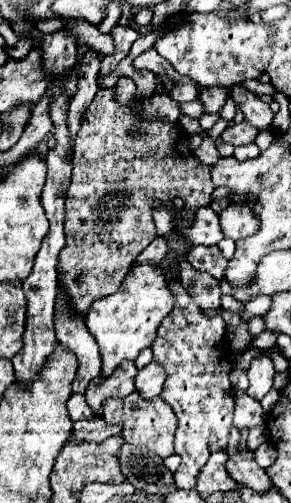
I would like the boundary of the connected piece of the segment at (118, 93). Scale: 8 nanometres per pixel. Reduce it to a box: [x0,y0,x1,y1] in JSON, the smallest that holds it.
[115,76,137,106]

